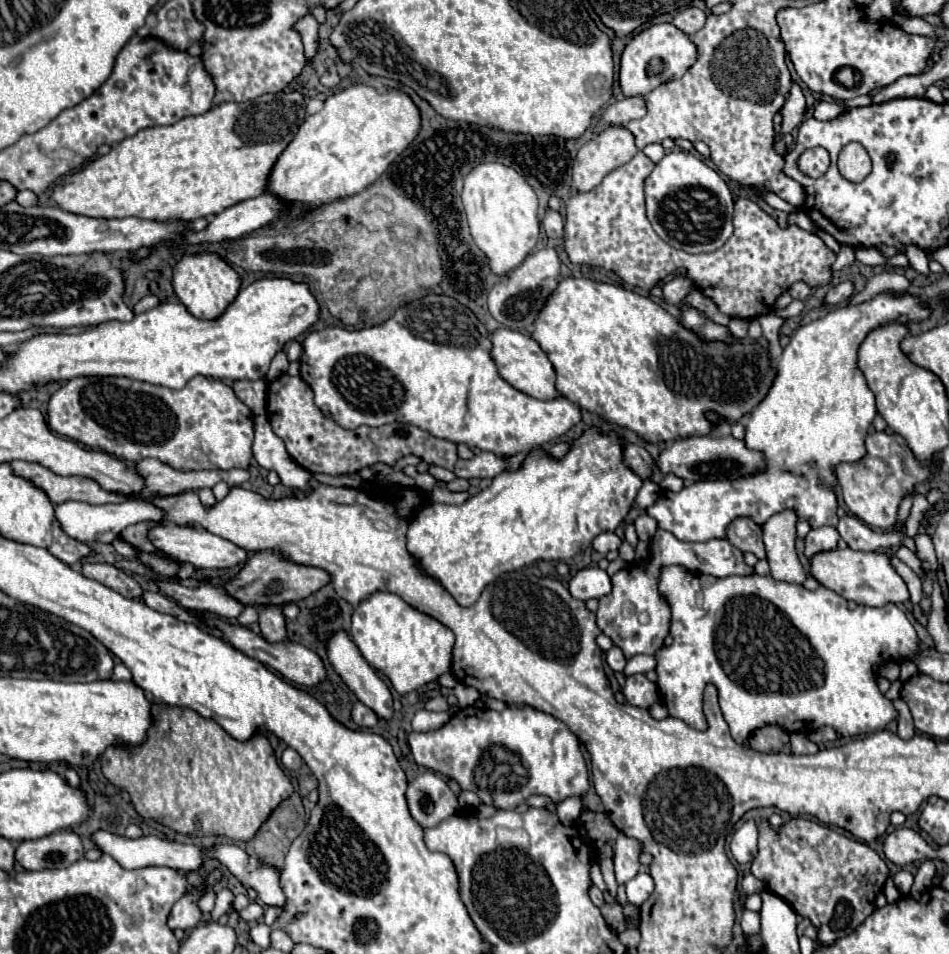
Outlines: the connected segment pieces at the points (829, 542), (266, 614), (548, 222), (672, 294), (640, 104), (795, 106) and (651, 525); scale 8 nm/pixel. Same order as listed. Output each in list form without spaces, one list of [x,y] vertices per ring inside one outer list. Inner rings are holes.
[[[833,526],[813,528],[805,536],[805,556],[813,556],[821,550],[833,550],[833,548],[837,548],[837,542],[839,542],[837,528],[833,528]]]
[[[261,604],[261,606],[257,606],[257,612],[259,612],[261,636],[269,638],[269,642],[287,642],[283,608],[271,606],[271,604]]]
[[[547,210],[545,218],[543,218],[543,228],[545,228],[549,238],[555,238],[555,240],[563,238],[563,218],[561,218],[561,214],[555,212],[555,210]]]
[[[677,278],[663,286],[663,302],[669,306],[677,306],[693,290],[695,290],[695,284],[691,278]]]
[[[641,96],[623,98],[623,100],[617,100],[611,106],[607,106],[607,110],[601,116],[601,126],[609,126],[609,124],[625,126],[627,122],[631,122],[635,118],[643,118],[645,112],[647,112],[647,108],[645,108],[645,100]]]
[[[799,84],[791,86],[791,96],[785,102],[781,114],[783,114],[783,126],[781,126],[781,132],[775,134],[773,142],[779,142],[785,134],[789,134],[805,118],[805,98],[803,98]]]
[[[643,514],[643,516],[639,516],[639,518],[635,520],[635,528],[637,528],[637,536],[639,536],[639,540],[649,542],[649,540],[653,538],[653,534],[657,532],[657,522],[655,522],[651,516]]]

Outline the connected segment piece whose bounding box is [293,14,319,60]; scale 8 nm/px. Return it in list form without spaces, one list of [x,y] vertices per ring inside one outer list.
[[[305,14],[303,18],[299,18],[295,24],[293,24],[293,30],[301,34],[301,40],[305,44],[305,54],[309,56],[309,60],[315,56],[317,52],[317,20],[313,14]]]

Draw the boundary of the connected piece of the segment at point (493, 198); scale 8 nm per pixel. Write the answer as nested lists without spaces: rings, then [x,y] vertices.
[[[483,162],[465,176],[461,198],[475,244],[489,258],[489,266],[493,266],[495,274],[509,274],[537,244],[537,194],[515,168],[501,162]]]

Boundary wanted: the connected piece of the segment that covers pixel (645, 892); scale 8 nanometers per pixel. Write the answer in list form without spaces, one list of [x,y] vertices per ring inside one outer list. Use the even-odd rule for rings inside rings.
[[[639,872],[635,878],[631,878],[627,884],[627,900],[629,902],[633,902],[633,904],[643,904],[649,896],[651,896],[651,892],[653,892],[653,888],[655,888],[655,884],[653,884],[653,878],[651,878],[651,874],[647,874],[647,872]]]

